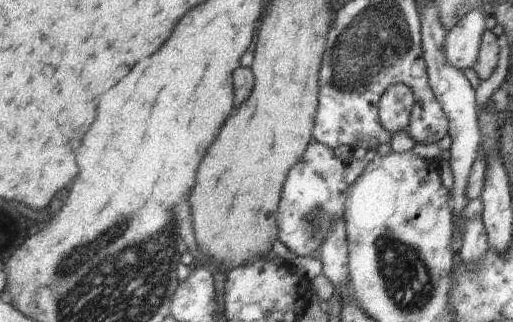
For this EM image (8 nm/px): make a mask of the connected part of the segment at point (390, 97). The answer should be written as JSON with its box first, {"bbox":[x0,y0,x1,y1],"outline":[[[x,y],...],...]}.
{"bbox":[378,87,414,133],"outline":[[[406,87],[388,88],[378,101],[379,121],[390,133],[406,129],[414,107],[414,93]]]}

